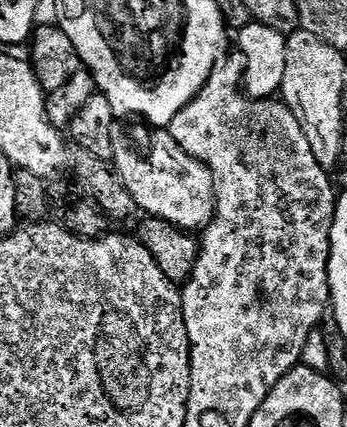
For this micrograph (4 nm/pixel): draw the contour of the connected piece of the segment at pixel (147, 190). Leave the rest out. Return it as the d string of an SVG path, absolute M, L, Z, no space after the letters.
M161 132L157 143L144 158L127 139L121 136L113 139L112 163L118 176L123 180L127 192L135 200L138 211L148 217L167 220L186 232L201 232L213 219L215 208L215 184L208 168L199 160L195 160L179 144L175 144L168 132Z

